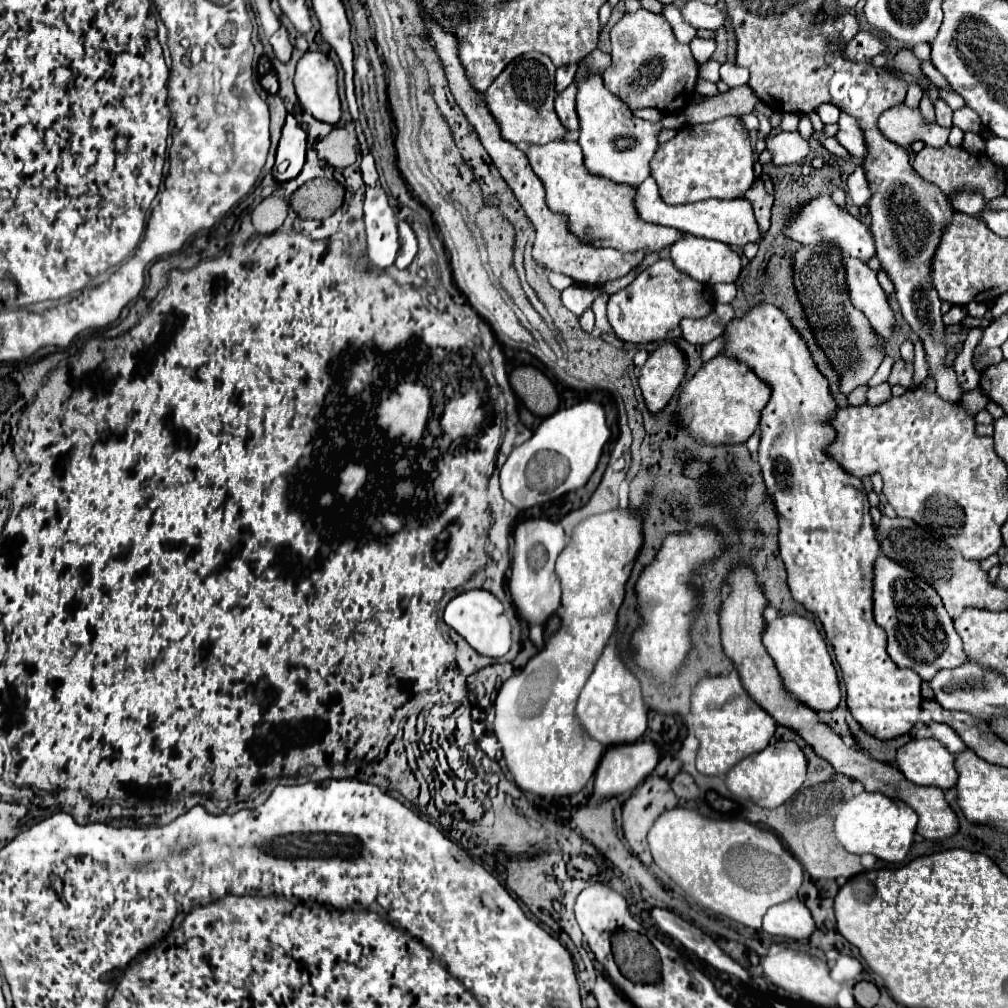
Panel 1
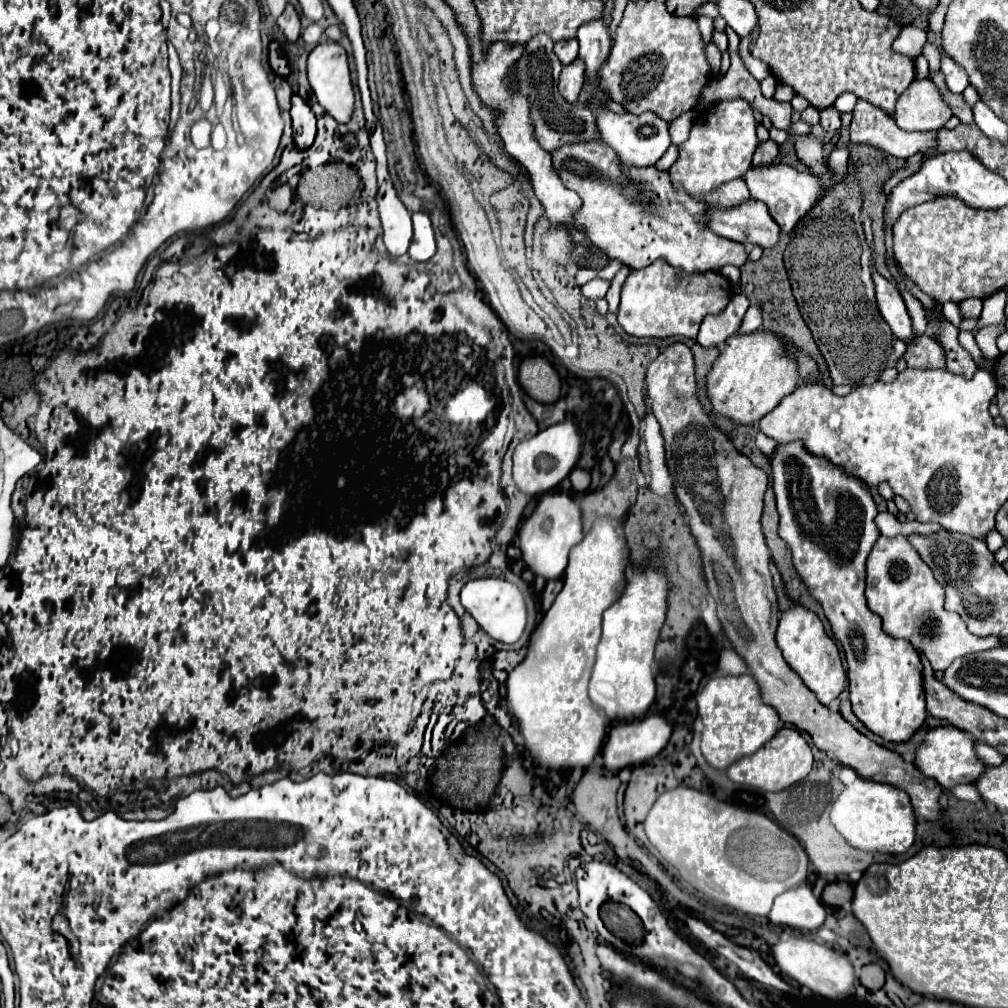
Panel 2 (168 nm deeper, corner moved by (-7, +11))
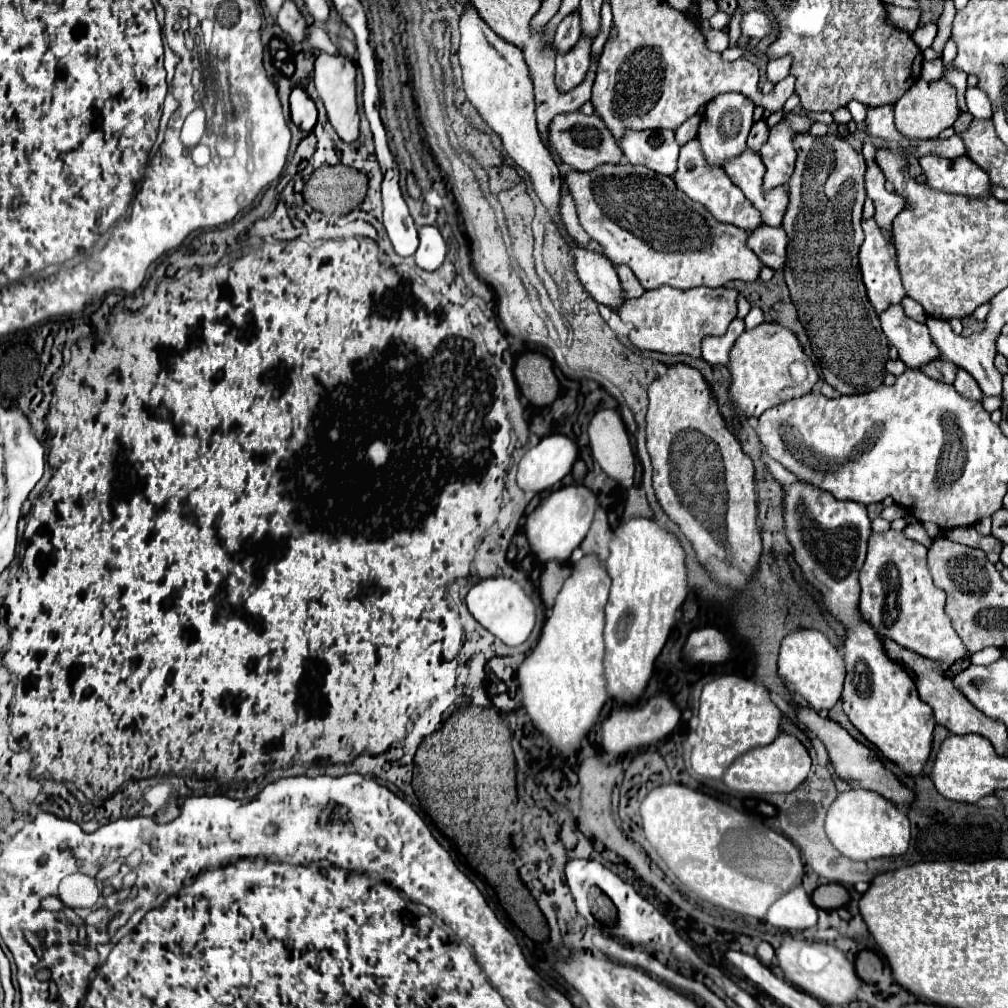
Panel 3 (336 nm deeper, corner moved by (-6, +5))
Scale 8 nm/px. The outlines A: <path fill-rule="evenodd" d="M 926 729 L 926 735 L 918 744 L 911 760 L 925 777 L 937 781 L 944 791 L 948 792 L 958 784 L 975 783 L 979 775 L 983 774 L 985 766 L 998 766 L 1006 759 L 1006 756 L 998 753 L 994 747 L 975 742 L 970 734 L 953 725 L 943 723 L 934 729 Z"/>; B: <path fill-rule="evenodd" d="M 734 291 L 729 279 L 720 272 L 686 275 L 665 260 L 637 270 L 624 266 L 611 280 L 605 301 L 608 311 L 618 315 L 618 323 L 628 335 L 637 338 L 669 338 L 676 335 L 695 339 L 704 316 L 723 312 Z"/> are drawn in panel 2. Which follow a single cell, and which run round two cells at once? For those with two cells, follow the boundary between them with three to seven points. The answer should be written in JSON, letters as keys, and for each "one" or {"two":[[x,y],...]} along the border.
{"A":{"two":[[975,742],[974,752],[985,765]]},"B":{"two":[[631,270],[621,284],[617,313]]}}

